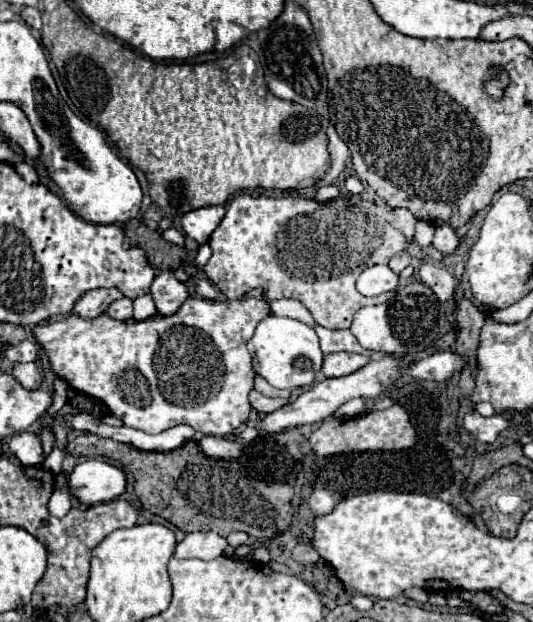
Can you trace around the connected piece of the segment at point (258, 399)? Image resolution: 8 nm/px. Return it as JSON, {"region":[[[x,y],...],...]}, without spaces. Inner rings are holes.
{"region":[[[252,390],[248,398],[250,398],[252,408],[256,408],[256,410],[262,412],[262,414],[270,414],[270,412],[282,408],[284,404],[288,404],[288,400],[282,400],[282,398],[268,398],[268,396],[262,396],[262,394],[256,392],[256,390]]]}

